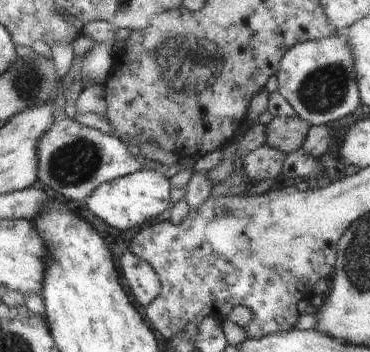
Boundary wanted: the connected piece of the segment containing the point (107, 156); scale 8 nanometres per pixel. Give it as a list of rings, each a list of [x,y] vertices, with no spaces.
[[[62,98],[56,101],[54,126],[38,140],[38,185],[48,186],[68,200],[87,200],[103,184],[152,165],[142,154],[132,155],[120,138],[68,118]]]

